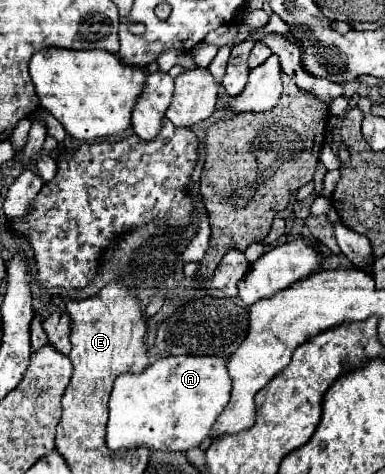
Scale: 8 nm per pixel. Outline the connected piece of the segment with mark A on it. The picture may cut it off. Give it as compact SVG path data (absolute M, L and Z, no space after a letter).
M162 357L140 373L124 373L110 395L108 449L112 453L146 447L150 451L188 451L200 447L230 401L232 381L220 357Z

